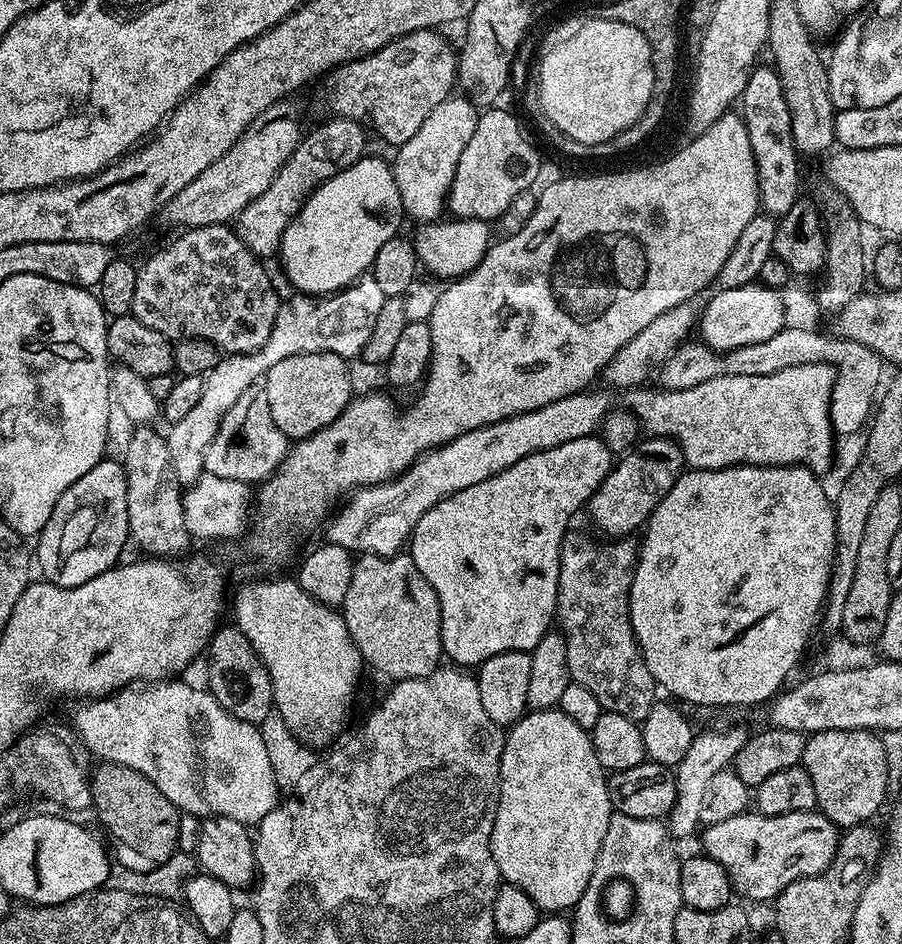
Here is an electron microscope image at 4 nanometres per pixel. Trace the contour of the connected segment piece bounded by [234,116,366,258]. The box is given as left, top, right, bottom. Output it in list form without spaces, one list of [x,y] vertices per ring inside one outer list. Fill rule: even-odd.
[[[344,116],[329,118],[325,124],[320,124],[312,133],[301,139],[300,145],[290,154],[290,158],[278,170],[274,182],[250,206],[241,210],[234,221],[234,231],[241,242],[255,256],[275,257],[280,251],[280,242],[286,226],[300,213],[300,208],[308,200],[308,196],[319,184],[325,184],[342,170],[354,166],[365,153],[365,125],[359,119],[348,119]]]

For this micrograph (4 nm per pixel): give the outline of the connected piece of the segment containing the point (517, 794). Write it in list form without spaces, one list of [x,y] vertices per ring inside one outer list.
[[[559,707],[547,708],[541,712],[529,710],[524,713],[524,717],[518,723],[507,729],[502,758],[500,759],[500,797],[498,798],[492,837],[490,838],[490,850],[494,854],[494,862],[498,866],[503,883],[517,884],[522,890],[526,890],[526,894],[530,894],[530,898],[534,898],[534,902],[540,908],[541,913],[564,914],[575,909],[594,874],[594,866],[600,853],[602,838],[606,838],[606,826],[610,826],[610,818],[613,814],[614,809],[608,793],[608,776],[605,768],[598,762],[598,754],[594,754],[589,729],[578,726],[578,722],[566,718],[566,714],[561,712]]]

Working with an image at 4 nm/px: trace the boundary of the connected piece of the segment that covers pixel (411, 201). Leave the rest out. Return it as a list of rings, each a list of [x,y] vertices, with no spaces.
[[[452,94],[430,111],[418,132],[408,142],[395,149],[394,159],[391,161],[394,182],[398,186],[398,194],[402,194],[404,211],[411,219],[413,216],[416,222],[436,222],[445,215],[448,193],[452,191],[458,158],[462,158],[462,150],[466,150],[466,142],[470,142],[474,126],[478,126],[479,117],[480,112],[476,105],[470,103],[463,95]]]

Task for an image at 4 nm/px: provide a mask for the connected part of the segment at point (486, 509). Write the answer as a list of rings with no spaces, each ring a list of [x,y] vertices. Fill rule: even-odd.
[[[593,434],[591,436],[583,436],[582,438],[574,438],[574,442],[562,442],[562,446],[554,446],[550,450],[542,450],[541,452],[532,452],[526,458],[522,458],[518,462],[514,462],[514,466],[510,466],[506,470],[502,470],[498,474],[494,474],[490,478],[486,478],[486,482],[478,482],[474,486],[466,486],[466,490],[458,490],[458,494],[450,494],[442,502],[438,502],[430,510],[426,510],[426,514],[422,514],[422,518],[418,518],[418,526],[414,526],[412,531],[412,538],[410,541],[410,555],[414,566],[418,566],[418,574],[422,574],[426,578],[426,582],[430,582],[430,586],[434,586],[434,590],[440,599],[440,613],[442,614],[442,646],[444,647],[444,656],[447,657],[453,665],[468,666],[464,664],[479,665],[481,661],[494,658],[494,654],[502,654],[503,652],[527,652],[531,653],[534,646],[538,646],[538,642],[542,642],[542,638],[553,627],[556,619],[556,603],[558,602],[558,570],[560,569],[560,547],[564,541],[565,536],[570,531],[568,523],[572,520],[572,515],[576,511],[583,509],[588,501],[592,499],[592,495],[597,492],[602,486],[604,479],[608,477],[608,473],[614,467],[614,454],[604,444],[603,439],[599,435]]]

